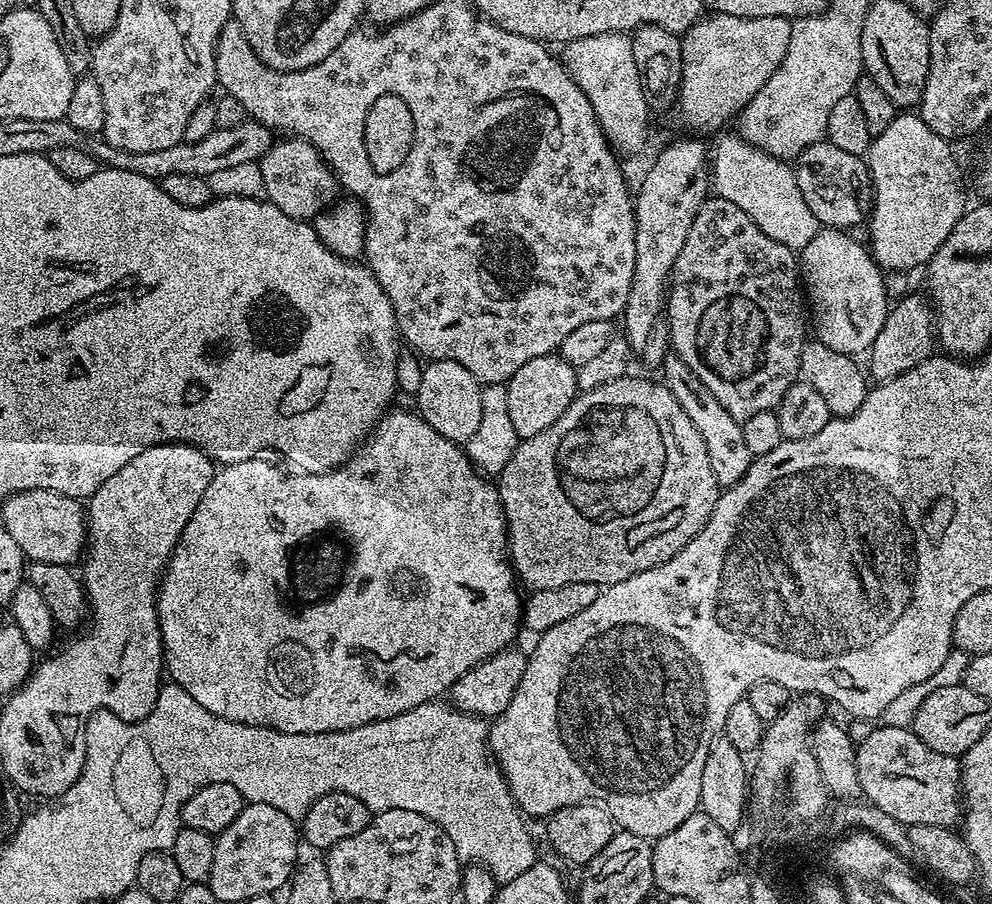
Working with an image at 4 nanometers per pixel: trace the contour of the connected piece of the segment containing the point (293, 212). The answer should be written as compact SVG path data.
M307 138L277 139L258 163L262 170L263 195L282 214L290 214L295 220L315 221L316 215L336 203L341 195L340 181L332 173L332 167Z

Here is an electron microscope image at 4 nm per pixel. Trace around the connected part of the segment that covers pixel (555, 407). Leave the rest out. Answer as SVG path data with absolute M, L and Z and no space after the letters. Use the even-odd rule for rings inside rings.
M559 354L551 356L535 356L526 362L526 366L514 370L506 385L506 399L510 409L510 423L514 425L520 440L534 438L534 434L542 434L570 406L577 396L576 369L570 366Z

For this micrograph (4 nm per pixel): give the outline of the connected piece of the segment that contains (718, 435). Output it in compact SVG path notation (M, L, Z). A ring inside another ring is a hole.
M669 354L665 358L662 383L677 398L679 405L686 411L687 417L706 442L711 470L714 472L716 481L722 488L736 485L745 476L746 470L754 459L750 450L747 449L746 438L743 437L743 425L714 398L711 390L693 374L690 366L686 366L686 362L682 362L680 356Z

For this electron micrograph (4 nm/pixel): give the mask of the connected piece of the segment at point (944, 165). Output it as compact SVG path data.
M900 114L882 134L875 136L866 157L868 170L872 174L872 244L870 251L881 269L916 268L927 265L932 255L940 249L942 242L954 230L954 226L965 214L970 201L964 197L964 176L960 164L952 153L953 145L943 140L918 114Z

